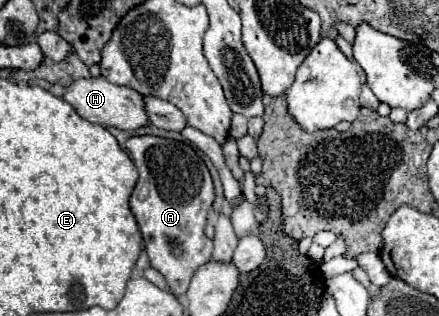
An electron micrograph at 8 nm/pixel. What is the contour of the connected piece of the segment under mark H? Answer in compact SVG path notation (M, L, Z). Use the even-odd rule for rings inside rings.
M104 76L98 78L84 78L84 80L74 80L68 88L68 92L64 94L64 100L68 100L74 110L88 122L100 124L104 128L116 126L120 130L138 130L146 124L150 124L148 114L144 110L144 98L142 94L138 94L136 90L128 88L128 86L118 86L108 82Z

